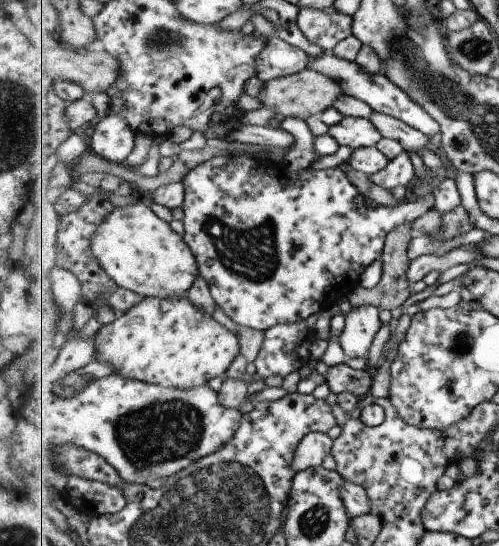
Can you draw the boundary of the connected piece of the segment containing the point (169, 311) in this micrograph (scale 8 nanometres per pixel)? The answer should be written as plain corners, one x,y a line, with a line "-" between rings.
149,296
112,324
104,325
97,337
99,360
114,365
119,374
128,378
138,378
142,382
166,388
192,390
209,385
216,377
227,377
242,352
240,337
226,325
218,323
212,314
203,312
189,298
154,298

